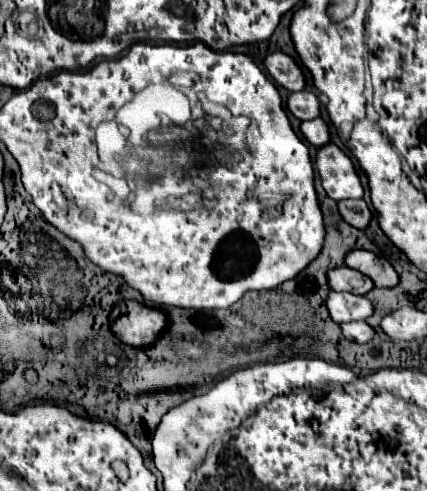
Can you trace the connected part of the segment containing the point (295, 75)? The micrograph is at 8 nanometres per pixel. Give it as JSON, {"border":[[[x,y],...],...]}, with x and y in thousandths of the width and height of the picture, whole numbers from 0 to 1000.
{"border":[[[630,108],[621,116],[621,136],[630,145],[630,153],[663,173],[667,181],[686,185],[710,185],[714,181],[714,149],[705,141],[705,132],[672,108]]]}

